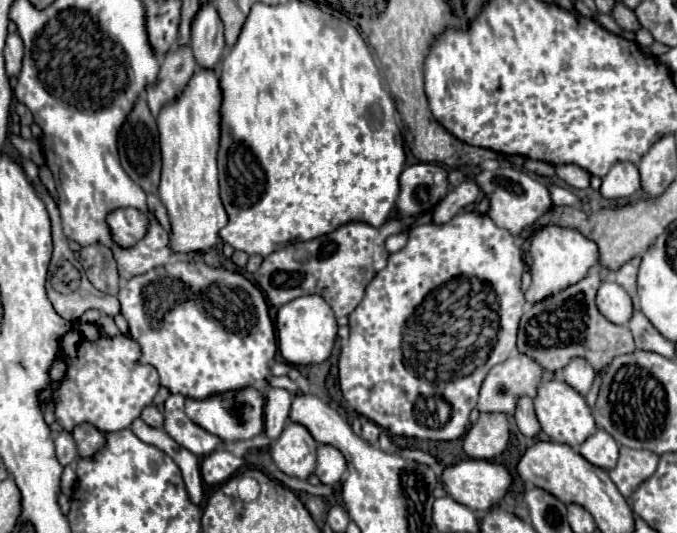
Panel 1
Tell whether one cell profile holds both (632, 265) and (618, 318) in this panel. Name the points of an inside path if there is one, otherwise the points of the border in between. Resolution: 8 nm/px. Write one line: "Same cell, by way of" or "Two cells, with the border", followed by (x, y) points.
Two cells, with the border (610, 279), (617, 282), (619, 286), (622, 286), (623, 290), (634, 301)

